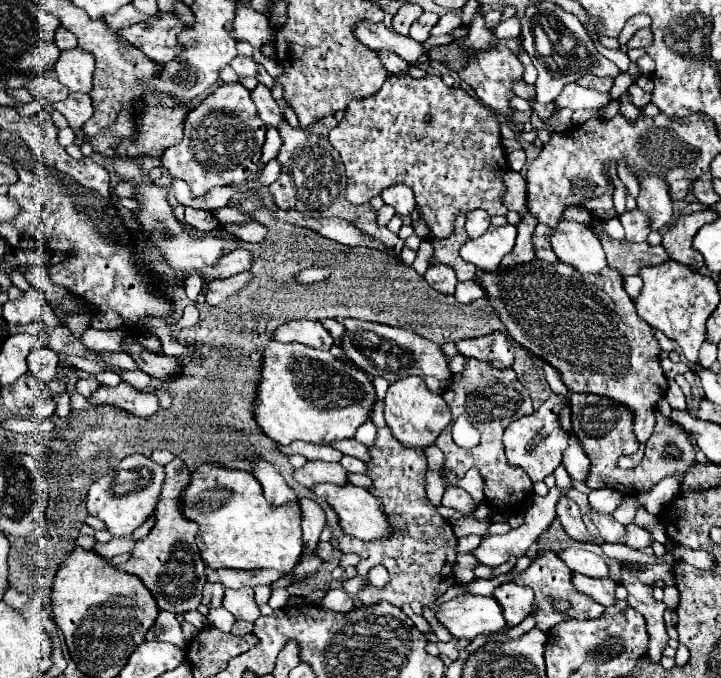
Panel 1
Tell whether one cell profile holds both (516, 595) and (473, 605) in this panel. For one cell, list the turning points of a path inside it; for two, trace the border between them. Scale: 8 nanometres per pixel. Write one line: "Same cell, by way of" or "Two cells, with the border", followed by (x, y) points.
Two cells, with the border (491, 596), (500, 604), (505, 620), (504, 628), (498, 630), (497, 633)

